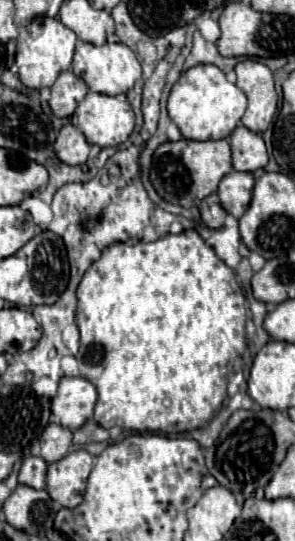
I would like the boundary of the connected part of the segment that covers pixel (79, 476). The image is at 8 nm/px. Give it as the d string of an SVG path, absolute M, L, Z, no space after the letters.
M84 449L68 453L48 465L46 491L62 507L78 507L84 499L86 479L92 471L92 455Z

